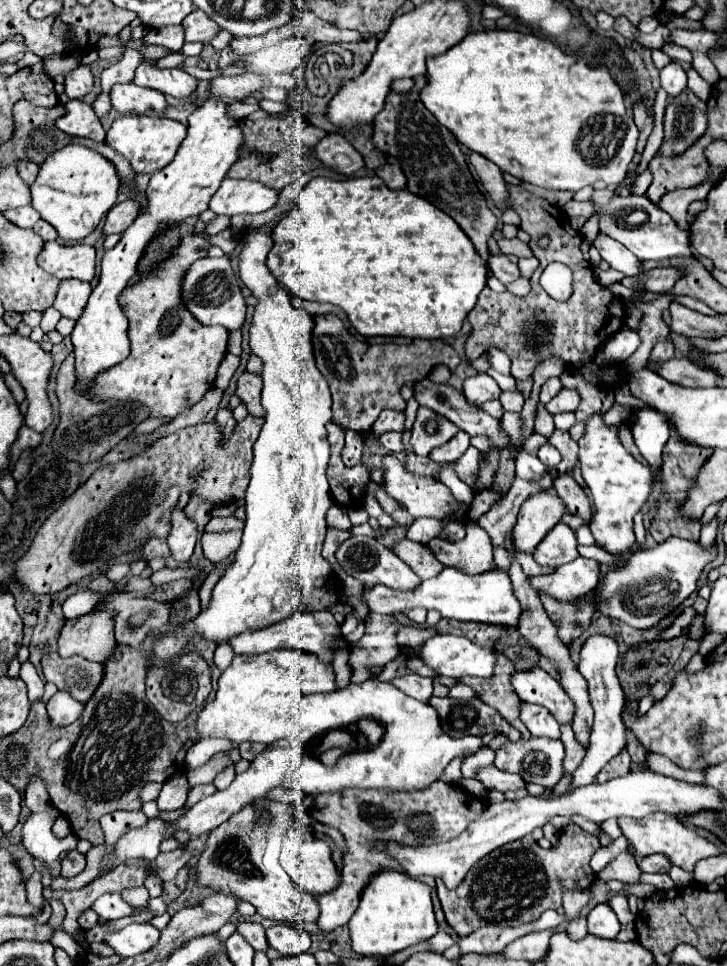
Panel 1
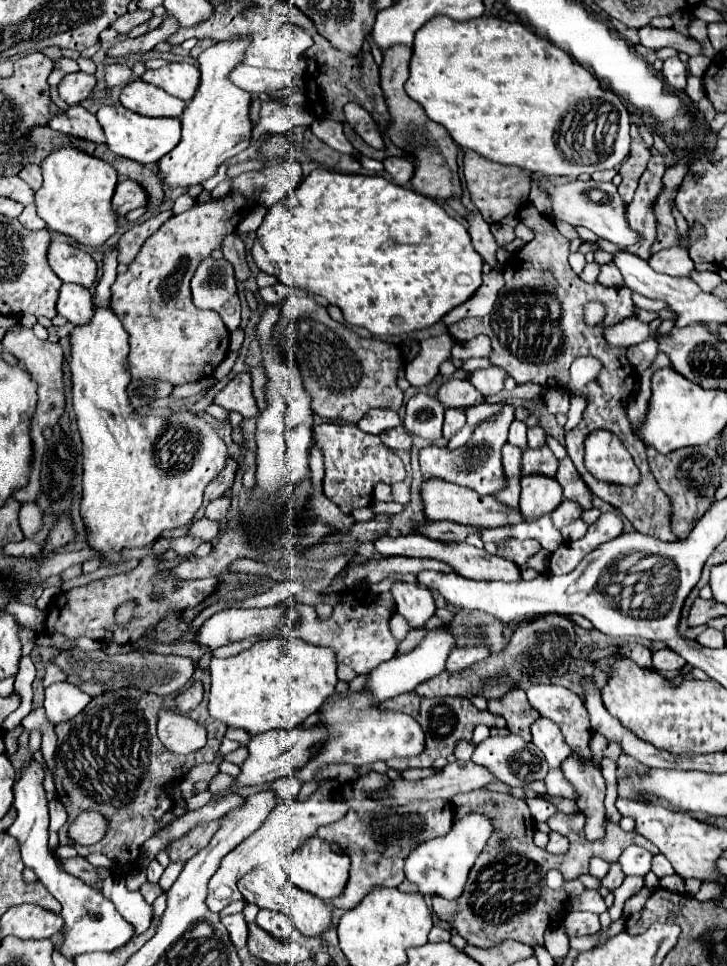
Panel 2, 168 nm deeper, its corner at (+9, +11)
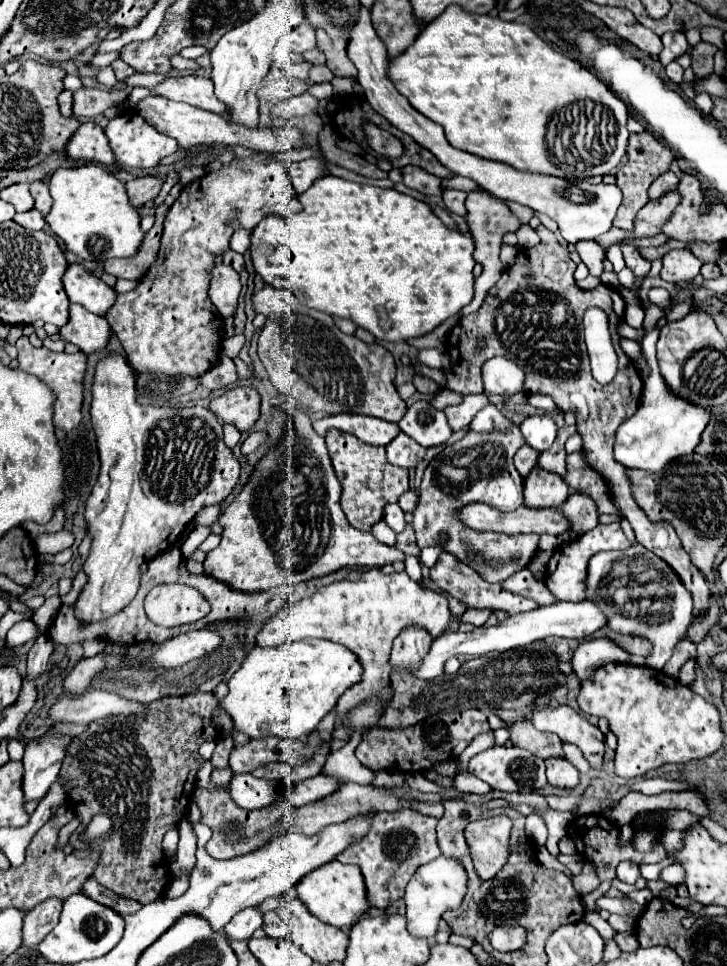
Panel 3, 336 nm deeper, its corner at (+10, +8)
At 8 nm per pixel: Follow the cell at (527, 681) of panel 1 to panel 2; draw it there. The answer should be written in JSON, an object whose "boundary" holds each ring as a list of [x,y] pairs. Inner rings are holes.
{"boundary":[[[531,685],[527,689],[527,699],[533,709],[559,725],[573,753],[593,759],[589,747],[593,729],[589,725],[589,713],[585,709],[585,703],[579,699],[579,695],[559,685]]]}

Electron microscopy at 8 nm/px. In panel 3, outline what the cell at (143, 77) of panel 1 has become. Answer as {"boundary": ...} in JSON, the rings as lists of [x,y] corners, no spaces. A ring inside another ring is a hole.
{"boundary":[[[168,76],[164,82],[154,86],[154,94],[216,114],[222,112],[222,104],[218,104],[218,98],[214,96],[214,86],[210,84],[210,78],[204,76]]]}

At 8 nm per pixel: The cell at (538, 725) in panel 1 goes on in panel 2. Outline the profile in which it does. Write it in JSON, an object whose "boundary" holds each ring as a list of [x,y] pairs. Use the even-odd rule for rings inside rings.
{"boundary":[[[541,717],[539,721],[533,723],[531,731],[533,731],[533,743],[545,755],[549,767],[561,767],[561,763],[571,755],[571,749],[561,729],[553,721]]]}

